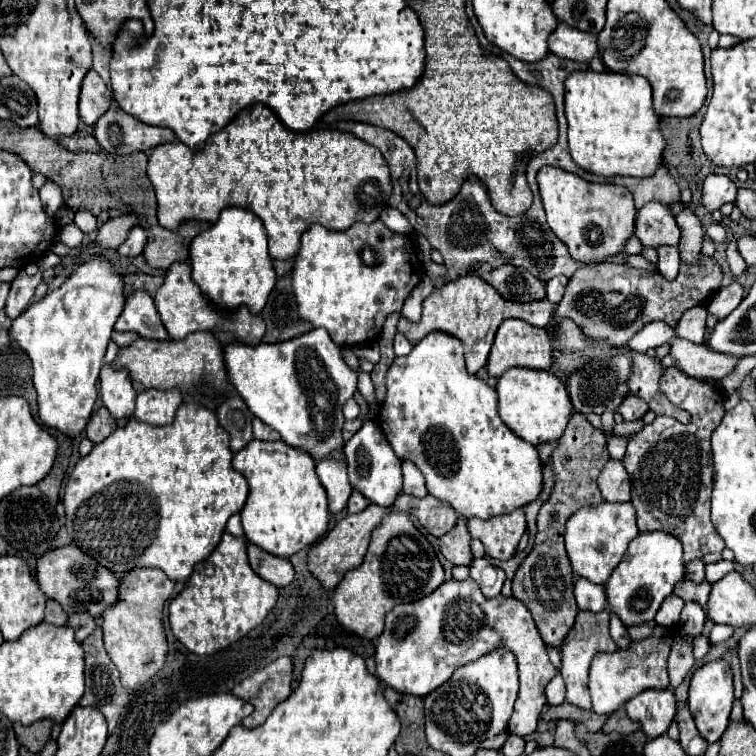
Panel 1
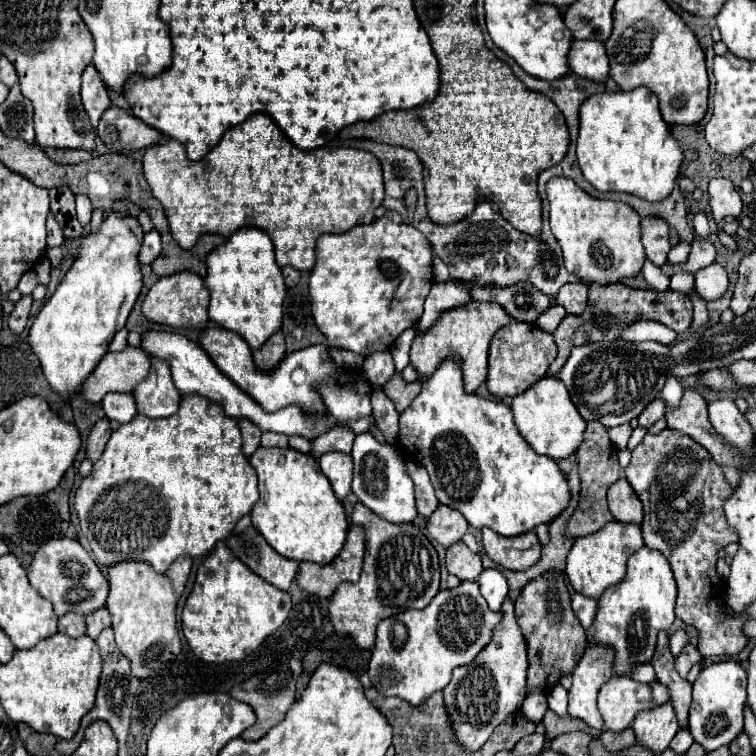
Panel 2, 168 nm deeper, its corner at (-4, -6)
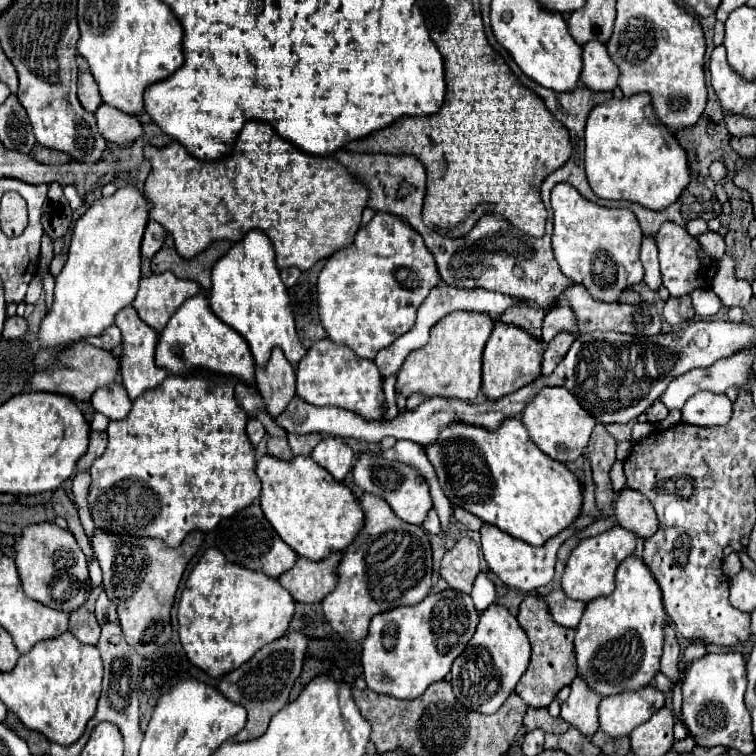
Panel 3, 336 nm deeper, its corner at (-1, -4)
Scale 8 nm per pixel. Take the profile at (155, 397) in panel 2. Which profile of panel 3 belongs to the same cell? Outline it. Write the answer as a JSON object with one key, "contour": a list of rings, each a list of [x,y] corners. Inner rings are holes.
{"contour":[[[125,306],[117,316],[115,316],[115,326],[119,326],[121,330],[121,378],[123,384],[127,388],[127,394],[131,400],[135,400],[137,396],[141,396],[145,390],[151,390],[155,386],[159,386],[165,376],[167,370],[159,368],[155,364],[155,344],[157,344],[157,332],[153,328],[149,328],[145,322],[139,320],[137,312],[131,306]]]}

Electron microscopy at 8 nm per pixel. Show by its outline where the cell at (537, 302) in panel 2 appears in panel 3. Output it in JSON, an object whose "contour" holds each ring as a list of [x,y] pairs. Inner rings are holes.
{"contour":[[[525,300],[515,306],[515,308],[509,308],[503,316],[501,316],[501,322],[505,324],[513,324],[525,332],[529,332],[531,336],[537,336],[541,340],[541,324],[543,324],[543,316],[545,312],[543,310],[537,310],[537,308],[531,308]]]}

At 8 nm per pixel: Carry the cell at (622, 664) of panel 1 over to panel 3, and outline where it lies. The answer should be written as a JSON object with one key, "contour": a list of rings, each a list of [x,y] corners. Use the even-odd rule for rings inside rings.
{"contour":[[[655,686],[603,698],[599,704],[601,730],[613,738],[629,736],[633,728],[647,722],[663,706],[665,696]]]}

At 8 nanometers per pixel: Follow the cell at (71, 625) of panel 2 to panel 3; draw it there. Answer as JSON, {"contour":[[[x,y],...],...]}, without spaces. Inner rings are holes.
{"contour":[[[77,608],[69,614],[69,630],[75,634],[75,638],[83,644],[91,644],[95,646],[101,632],[99,632],[99,624],[93,612],[89,612],[87,608]]]}

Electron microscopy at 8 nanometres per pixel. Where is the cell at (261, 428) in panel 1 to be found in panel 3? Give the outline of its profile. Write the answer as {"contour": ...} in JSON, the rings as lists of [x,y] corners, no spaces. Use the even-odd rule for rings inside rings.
{"contour":[[[275,436],[269,438],[267,450],[269,450],[271,456],[281,458],[281,460],[291,460],[293,458],[293,452],[291,452],[291,448],[287,444],[287,438],[275,438]]]}

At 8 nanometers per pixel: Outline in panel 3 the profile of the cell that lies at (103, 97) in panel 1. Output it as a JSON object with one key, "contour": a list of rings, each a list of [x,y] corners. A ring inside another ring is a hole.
{"contour":[[[77,56],[77,66],[79,66],[79,80],[77,80],[79,102],[87,112],[95,112],[101,104],[97,82],[93,80],[93,74],[87,66],[87,60],[83,60],[83,56]]]}

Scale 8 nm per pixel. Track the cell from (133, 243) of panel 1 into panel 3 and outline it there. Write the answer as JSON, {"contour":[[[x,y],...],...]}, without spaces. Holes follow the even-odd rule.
{"contour":[[[149,220],[147,230],[145,230],[145,236],[143,236],[141,254],[143,254],[145,258],[153,258],[153,256],[159,252],[159,248],[163,246],[165,236],[167,236],[167,230],[165,230],[161,224],[157,224],[155,220]]]}

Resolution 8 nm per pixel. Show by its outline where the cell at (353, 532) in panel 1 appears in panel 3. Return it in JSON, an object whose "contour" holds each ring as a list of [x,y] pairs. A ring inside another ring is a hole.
{"contour":[[[333,552],[321,562],[309,558],[297,558],[295,566],[289,572],[279,576],[279,584],[289,590],[295,602],[313,604],[321,602],[337,584],[335,568],[339,566],[343,552]]]}

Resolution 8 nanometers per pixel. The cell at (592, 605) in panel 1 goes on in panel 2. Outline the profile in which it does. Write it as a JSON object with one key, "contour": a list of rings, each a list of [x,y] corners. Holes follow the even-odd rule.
{"contour":[[[572,594],[572,610],[576,614],[576,618],[580,620],[580,624],[590,630],[596,618],[596,610],[598,610],[598,600],[582,596],[582,594]]]}

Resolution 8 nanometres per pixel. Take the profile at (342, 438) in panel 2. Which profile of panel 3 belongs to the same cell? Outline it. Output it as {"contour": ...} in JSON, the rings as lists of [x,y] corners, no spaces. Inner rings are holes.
{"contour":[[[289,434],[287,440],[289,440],[289,446],[293,450],[293,454],[311,454],[313,446],[317,446],[317,442],[321,440],[323,436],[317,436],[317,434],[305,434],[305,436],[297,436],[297,434]]]}

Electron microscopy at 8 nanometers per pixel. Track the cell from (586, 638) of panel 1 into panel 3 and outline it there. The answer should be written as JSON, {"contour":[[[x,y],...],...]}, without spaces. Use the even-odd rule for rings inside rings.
{"contour":[[[577,676],[571,682],[571,694],[561,704],[561,718],[569,722],[573,728],[577,728],[585,736],[593,736],[599,730],[599,718],[597,718],[597,706],[601,698],[595,696],[591,688]]]}

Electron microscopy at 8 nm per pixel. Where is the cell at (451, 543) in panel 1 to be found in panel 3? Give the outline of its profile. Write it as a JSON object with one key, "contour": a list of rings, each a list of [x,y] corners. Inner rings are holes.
{"contour":[[[461,538],[441,560],[441,578],[449,588],[469,594],[479,574],[479,546],[471,538]]]}

